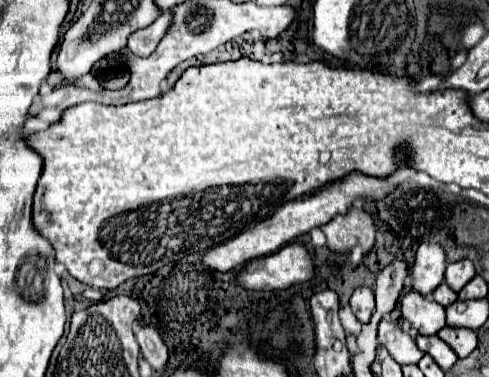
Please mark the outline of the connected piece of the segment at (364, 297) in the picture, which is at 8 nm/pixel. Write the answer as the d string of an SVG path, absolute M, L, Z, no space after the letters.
M357 287L353 291L353 297L351 297L351 309L353 309L355 317L361 323L369 323L369 319L373 315L373 309L375 309L373 289L369 289L369 287Z

